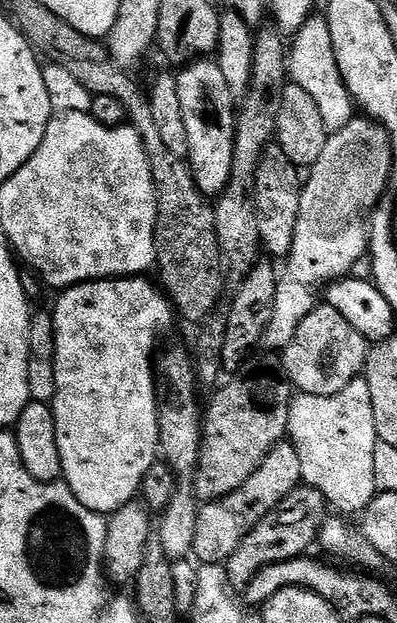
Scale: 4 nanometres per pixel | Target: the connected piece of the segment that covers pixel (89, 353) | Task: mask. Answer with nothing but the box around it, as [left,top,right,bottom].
[51,277,175,517]

